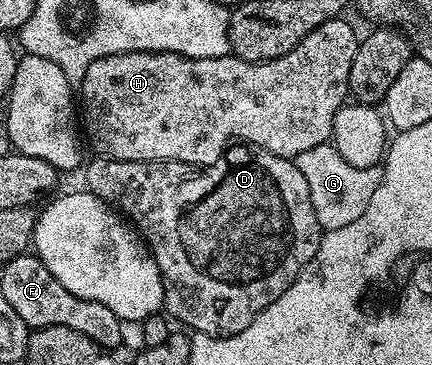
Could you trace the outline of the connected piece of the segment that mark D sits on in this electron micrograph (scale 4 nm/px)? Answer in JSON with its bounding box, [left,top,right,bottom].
[84,144,322,338]

